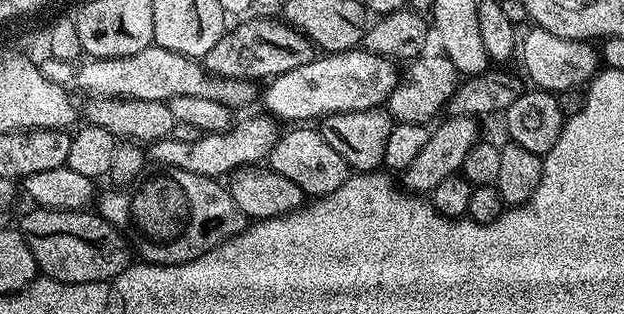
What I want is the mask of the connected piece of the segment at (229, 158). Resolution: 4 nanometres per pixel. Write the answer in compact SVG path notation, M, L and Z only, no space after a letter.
M261 111L258 117L245 117L238 125L237 122L230 124L222 133L202 132L201 137L195 139L195 143L183 143L172 135L162 137L160 141L152 142L148 146L147 157L150 162L157 161L153 163L161 167L174 165L183 171L191 171L191 175L221 179L244 165L264 162L275 143L280 140L282 132L278 118Z

